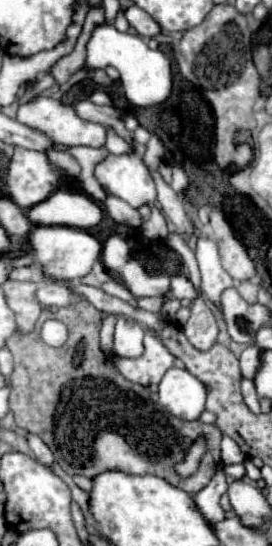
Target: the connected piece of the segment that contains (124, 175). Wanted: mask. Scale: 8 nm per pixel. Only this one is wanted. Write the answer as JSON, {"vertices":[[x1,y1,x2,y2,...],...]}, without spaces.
{"vertices":[[108,155,94,167,94,177,102,185,102,189,118,199,130,203,132,207,142,207,156,199,154,183,150,181,150,173,146,173,146,165,140,155]]}

